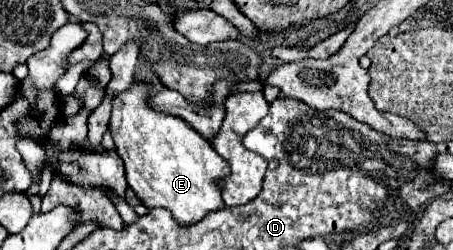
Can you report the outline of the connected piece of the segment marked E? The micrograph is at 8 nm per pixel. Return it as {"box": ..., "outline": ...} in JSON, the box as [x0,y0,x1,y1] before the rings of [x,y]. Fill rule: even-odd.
{"box":[109,81,231,225],"outline":[[[133,81],[127,91],[113,97],[109,131],[113,135],[117,153],[125,161],[127,183],[137,193],[137,197],[147,207],[169,209],[181,225],[191,225],[191,223],[199,221],[203,215],[207,215],[209,211],[217,211],[225,205],[221,199],[221,191],[215,185],[215,179],[223,179],[231,173],[229,163],[219,153],[215,153],[213,147],[209,145],[209,141],[205,137],[201,137],[185,119],[153,109],[151,101],[149,101],[149,89],[151,89],[149,83]]]}

